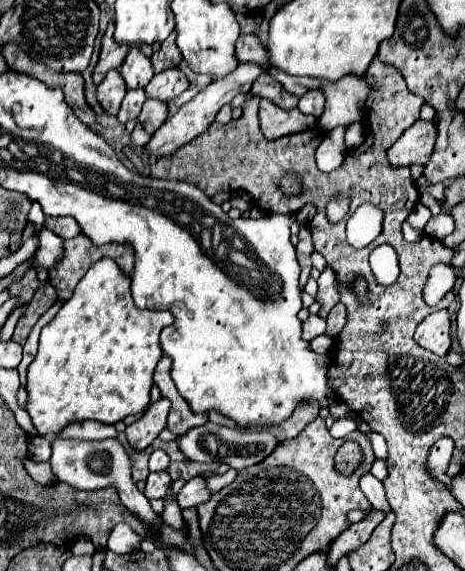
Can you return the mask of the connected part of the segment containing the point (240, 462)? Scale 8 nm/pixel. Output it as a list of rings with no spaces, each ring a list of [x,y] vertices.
[[[206,422],[204,426],[198,426],[190,430],[188,434],[178,438],[178,446],[184,452],[188,460],[194,462],[228,462],[230,468],[234,470],[244,470],[248,466],[254,466],[268,458],[272,450],[276,448],[276,438],[270,432],[264,430],[232,430],[228,426],[220,426],[214,422]]]

